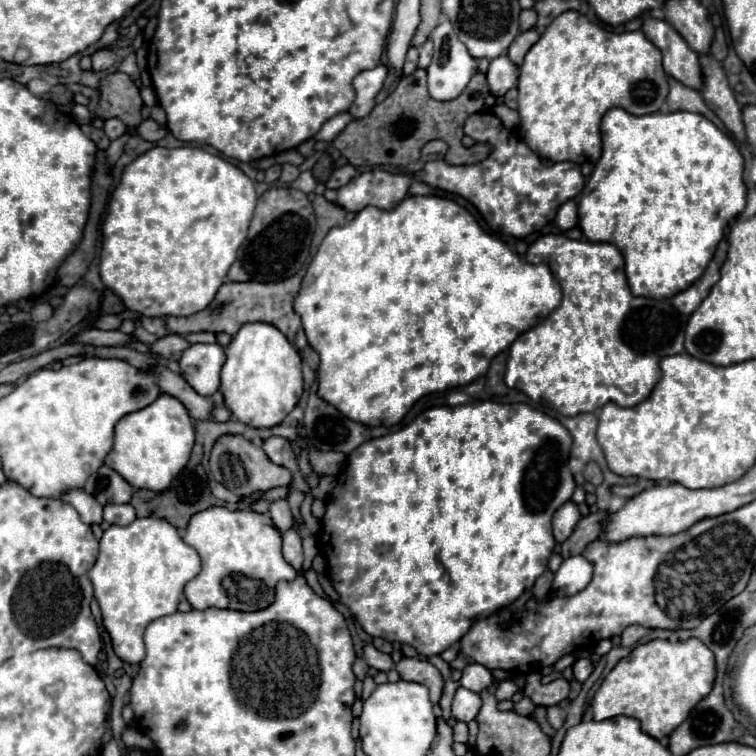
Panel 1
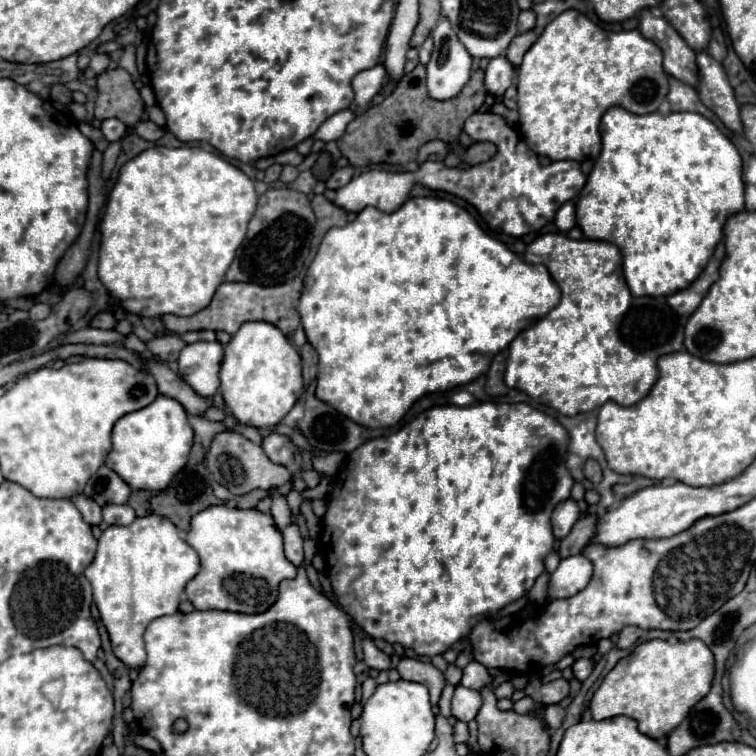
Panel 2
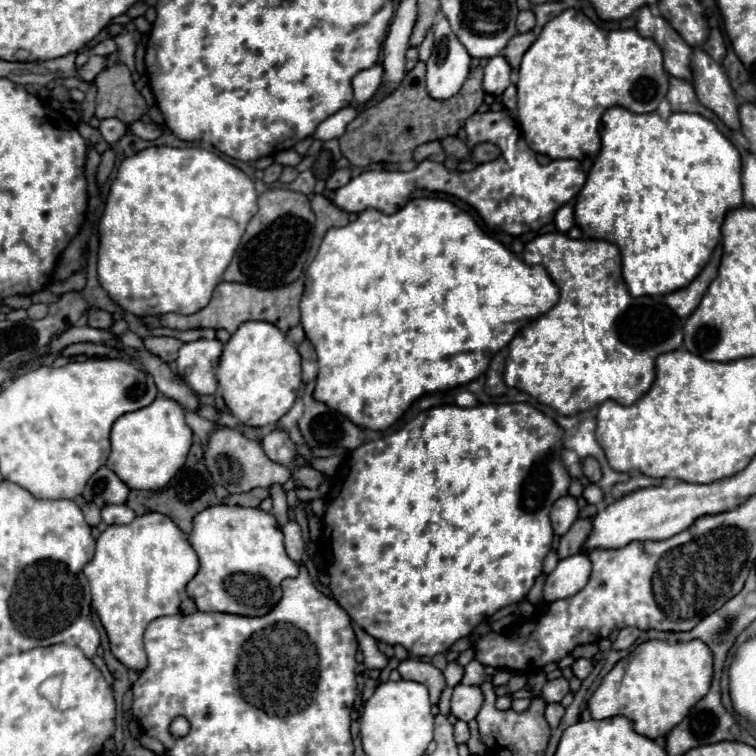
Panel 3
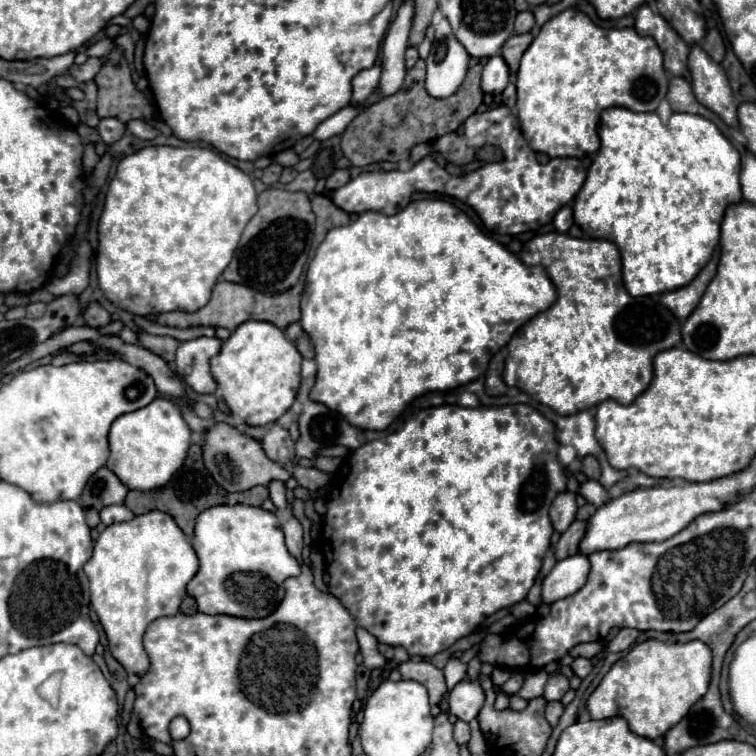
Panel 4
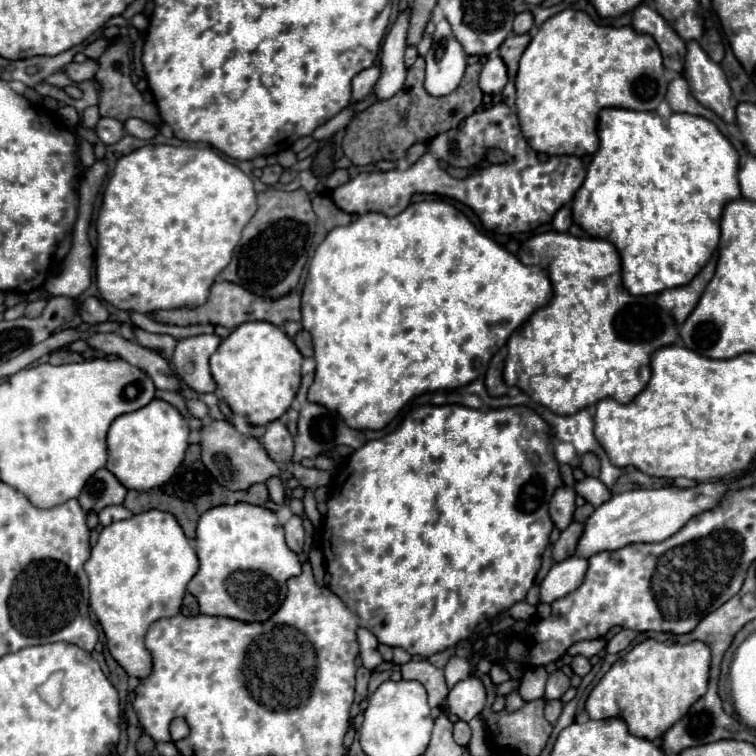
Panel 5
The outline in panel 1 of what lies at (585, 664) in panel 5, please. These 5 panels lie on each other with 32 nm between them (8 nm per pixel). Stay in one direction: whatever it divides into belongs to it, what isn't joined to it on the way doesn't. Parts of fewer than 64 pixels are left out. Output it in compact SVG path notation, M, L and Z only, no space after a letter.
M588 658L576 660L572 668L574 668L574 678L576 678L578 682L584 682L584 680L592 674L592 662L590 662Z

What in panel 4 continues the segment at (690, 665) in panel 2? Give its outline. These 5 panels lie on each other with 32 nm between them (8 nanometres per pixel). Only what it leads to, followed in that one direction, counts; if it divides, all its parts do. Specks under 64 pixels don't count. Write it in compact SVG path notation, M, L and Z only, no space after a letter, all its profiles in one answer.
M646 640L636 644L624 658L620 658L610 672L602 678L596 690L590 694L586 708L594 720L624 716L630 730L644 738L658 738L688 714L688 708L704 696L708 690L712 668L712 652L700 642L666 644L660 640Z

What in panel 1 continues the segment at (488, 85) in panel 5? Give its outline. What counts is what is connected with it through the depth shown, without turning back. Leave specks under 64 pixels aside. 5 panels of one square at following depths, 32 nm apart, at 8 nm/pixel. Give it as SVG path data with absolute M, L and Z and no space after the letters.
M506 54L490 62L486 72L486 82L494 96L504 96L510 88L516 86L516 80L518 80L518 68L516 64L512 64L512 60L508 60Z

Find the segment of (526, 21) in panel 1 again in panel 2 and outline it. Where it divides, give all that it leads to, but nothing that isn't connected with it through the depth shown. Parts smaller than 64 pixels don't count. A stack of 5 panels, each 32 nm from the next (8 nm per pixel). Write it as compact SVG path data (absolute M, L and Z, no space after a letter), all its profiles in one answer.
M522 10L518 16L518 30L528 32L534 28L534 24L536 24L536 14L532 10Z

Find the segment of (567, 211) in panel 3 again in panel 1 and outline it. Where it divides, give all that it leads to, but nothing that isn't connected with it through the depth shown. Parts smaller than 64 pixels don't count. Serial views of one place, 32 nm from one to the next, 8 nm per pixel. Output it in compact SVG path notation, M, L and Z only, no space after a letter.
M570 200L570 202L566 202L566 204L560 206L560 210L558 210L558 214L556 214L556 224L558 224L558 228L564 230L564 232L570 230L570 228L574 228L574 226L578 224L576 202L574 202L574 200Z

